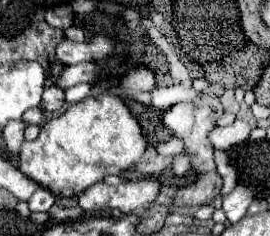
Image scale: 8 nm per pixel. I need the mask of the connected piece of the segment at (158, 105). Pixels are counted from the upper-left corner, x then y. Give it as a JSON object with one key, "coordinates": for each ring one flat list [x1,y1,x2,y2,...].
{"coordinates":[[182,85,157,86,150,90,153,106,158,110,166,110,179,101,196,101,200,93,194,89,186,89]]}

